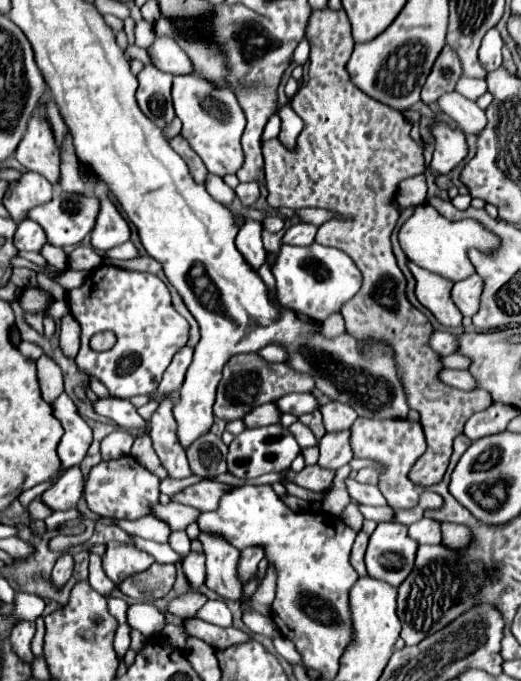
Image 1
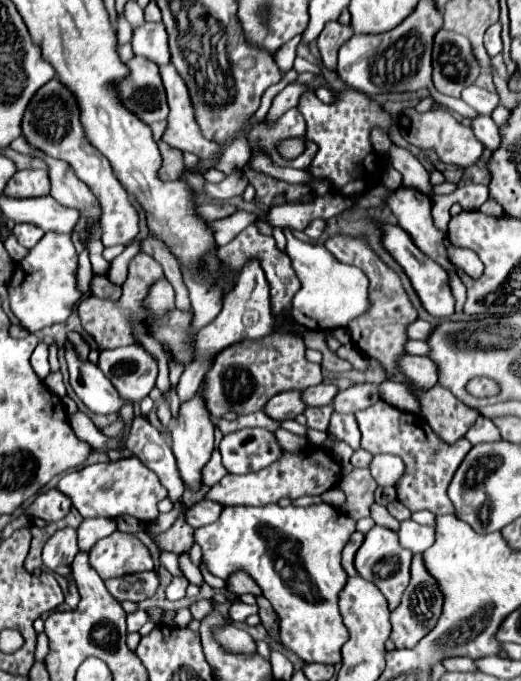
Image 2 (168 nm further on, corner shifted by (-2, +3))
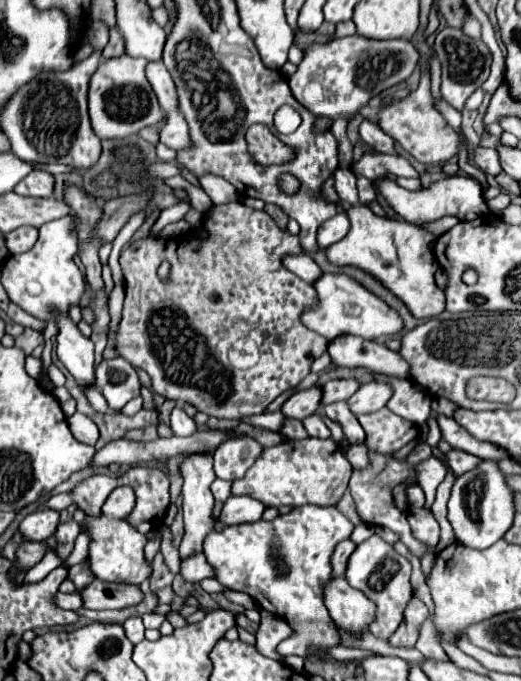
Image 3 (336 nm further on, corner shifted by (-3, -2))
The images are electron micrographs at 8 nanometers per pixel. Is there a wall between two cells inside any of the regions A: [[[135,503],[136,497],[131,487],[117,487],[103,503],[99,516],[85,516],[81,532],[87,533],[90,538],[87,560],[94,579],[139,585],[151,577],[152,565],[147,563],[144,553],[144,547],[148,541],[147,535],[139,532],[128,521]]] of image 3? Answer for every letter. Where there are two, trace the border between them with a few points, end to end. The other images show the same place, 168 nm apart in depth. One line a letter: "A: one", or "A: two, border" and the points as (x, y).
A: one

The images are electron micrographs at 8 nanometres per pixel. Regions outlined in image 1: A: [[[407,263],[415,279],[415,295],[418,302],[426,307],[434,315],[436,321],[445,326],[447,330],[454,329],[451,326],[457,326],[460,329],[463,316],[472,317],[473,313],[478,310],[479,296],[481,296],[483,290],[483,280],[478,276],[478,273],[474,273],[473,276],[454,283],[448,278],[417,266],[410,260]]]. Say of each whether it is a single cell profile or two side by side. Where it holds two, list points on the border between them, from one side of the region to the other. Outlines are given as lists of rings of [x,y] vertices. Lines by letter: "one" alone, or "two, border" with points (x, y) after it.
A: two, border (455, 283), (450, 290), (450, 295), (453, 303), (463, 315)

